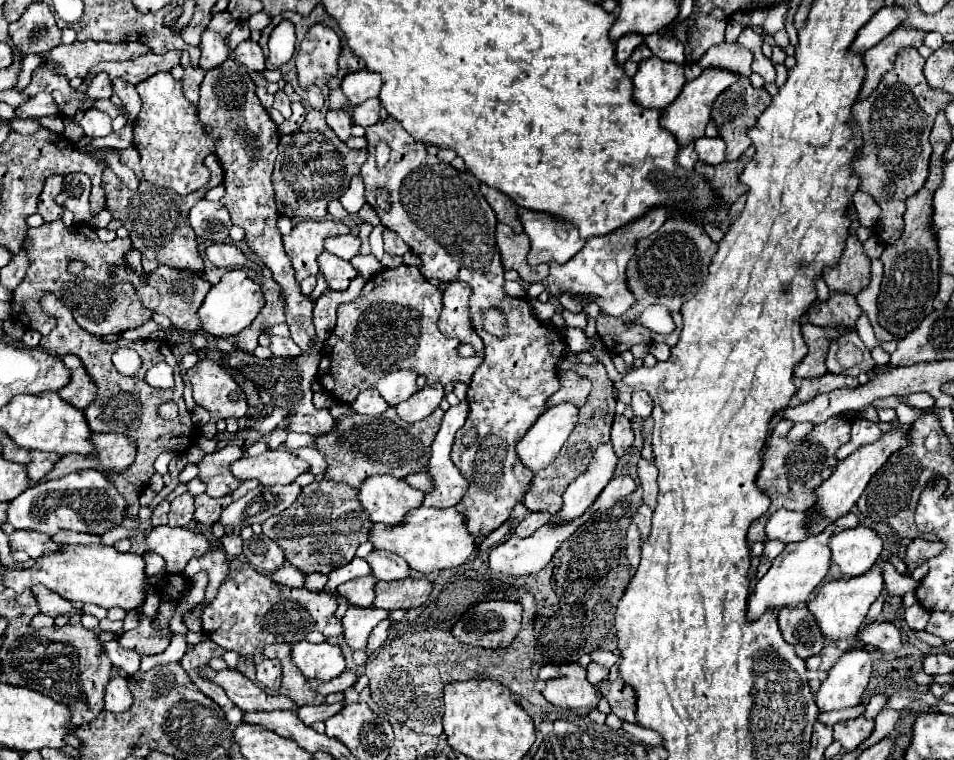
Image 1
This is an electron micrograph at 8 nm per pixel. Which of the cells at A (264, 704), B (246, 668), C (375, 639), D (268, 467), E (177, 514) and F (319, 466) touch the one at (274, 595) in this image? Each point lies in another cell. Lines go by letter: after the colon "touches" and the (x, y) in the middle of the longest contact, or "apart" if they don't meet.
A: touches (264, 687)
B: touches (253, 665)
C: apart
D: apart
E: apart
F: apart

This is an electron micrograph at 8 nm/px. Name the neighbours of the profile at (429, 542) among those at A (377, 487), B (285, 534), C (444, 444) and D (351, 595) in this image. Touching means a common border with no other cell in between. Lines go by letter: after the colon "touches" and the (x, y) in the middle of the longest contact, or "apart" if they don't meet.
A: touches (397, 523)
B: touches (368, 531)
C: touches (437, 507)
D: apart

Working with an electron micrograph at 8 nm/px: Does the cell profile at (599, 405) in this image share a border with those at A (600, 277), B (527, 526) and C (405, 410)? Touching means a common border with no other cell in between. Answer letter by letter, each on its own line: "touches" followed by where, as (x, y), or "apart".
A: apart
B: touches (542, 511)
C: apart

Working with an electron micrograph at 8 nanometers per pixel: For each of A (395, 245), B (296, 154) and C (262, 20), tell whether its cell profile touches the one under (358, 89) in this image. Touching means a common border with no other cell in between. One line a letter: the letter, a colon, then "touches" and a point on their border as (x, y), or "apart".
A: apart
B: apart
C: apart

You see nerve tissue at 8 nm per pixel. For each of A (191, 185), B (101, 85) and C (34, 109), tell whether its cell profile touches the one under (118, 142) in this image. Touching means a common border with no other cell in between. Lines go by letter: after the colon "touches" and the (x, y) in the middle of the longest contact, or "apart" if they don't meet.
A: touches (132, 134)
B: apart
C: apart

